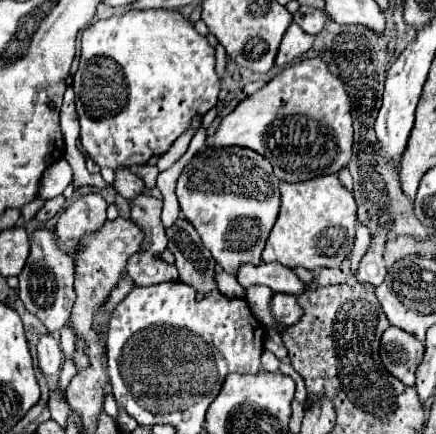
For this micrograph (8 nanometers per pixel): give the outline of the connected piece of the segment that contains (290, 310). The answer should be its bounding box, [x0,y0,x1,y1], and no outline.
[272,294,304,326]

